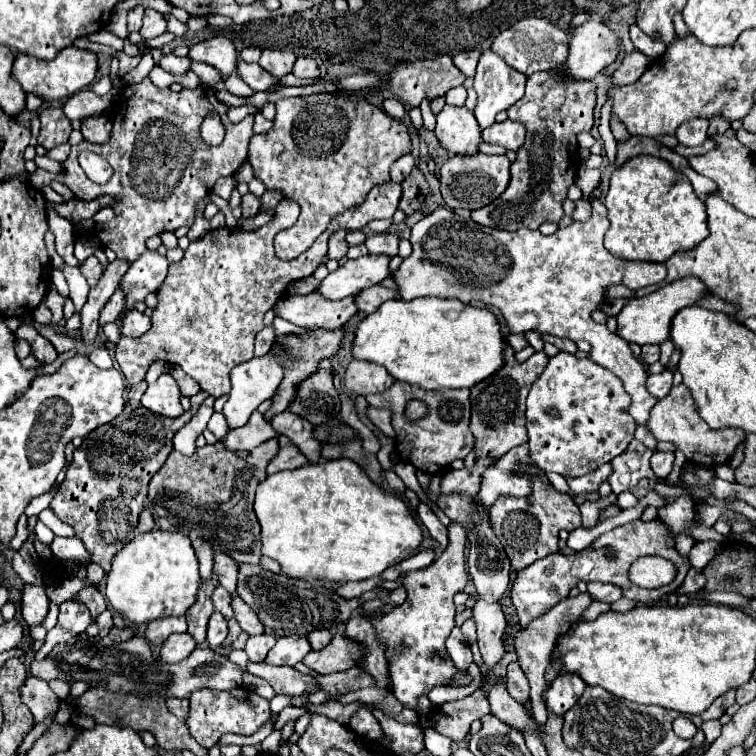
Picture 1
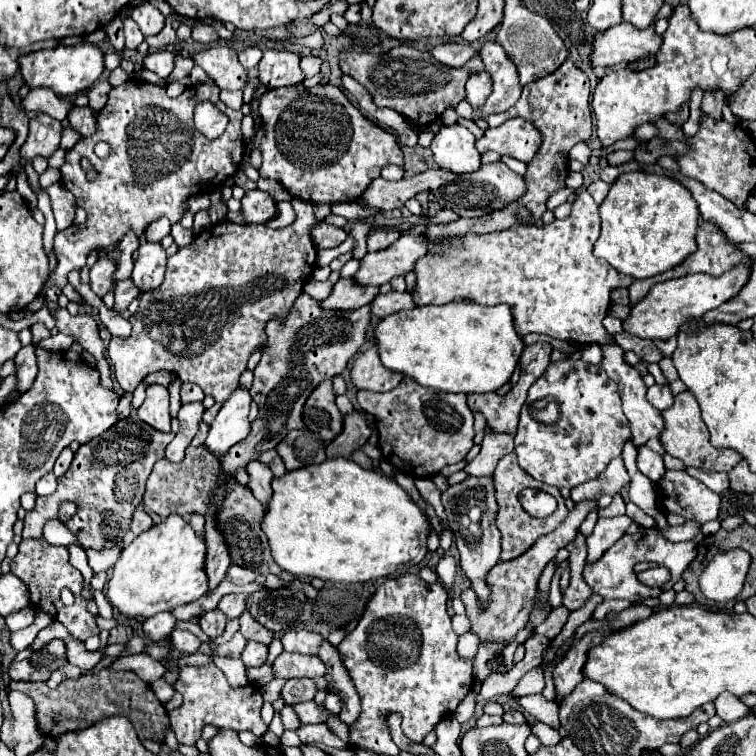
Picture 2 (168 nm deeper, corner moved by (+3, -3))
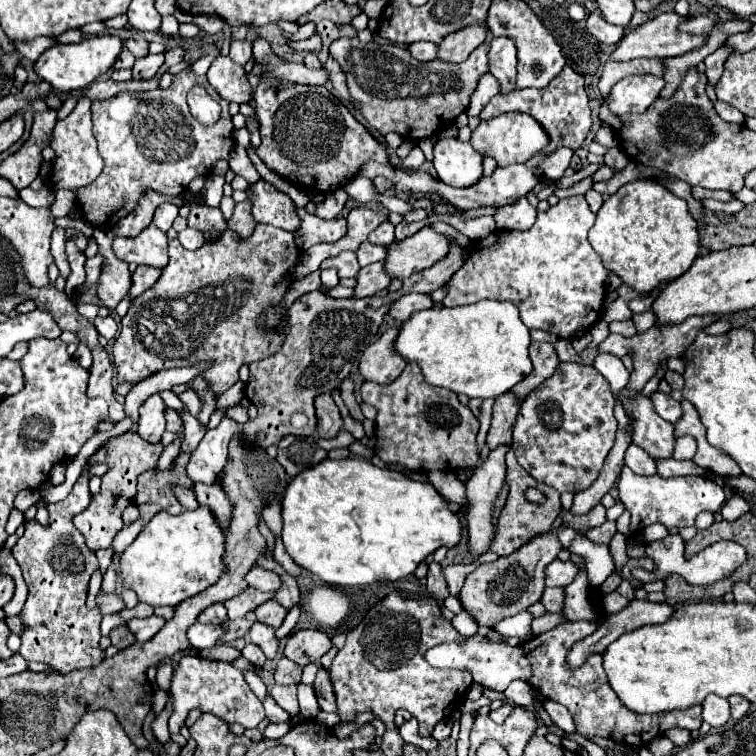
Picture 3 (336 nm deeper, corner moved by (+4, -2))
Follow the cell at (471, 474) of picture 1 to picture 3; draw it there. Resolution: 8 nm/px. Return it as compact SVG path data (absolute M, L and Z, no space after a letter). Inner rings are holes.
M512 391L500 395L494 401L494 415L492 415L492 427L488 431L486 445L498 447L500 443L510 443L512 441L512 427L516 423L516 415L520 411L522 399L518 399Z

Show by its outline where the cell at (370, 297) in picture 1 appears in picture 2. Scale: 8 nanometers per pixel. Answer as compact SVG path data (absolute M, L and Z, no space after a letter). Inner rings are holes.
M389 292L389 294L377 294L375 300L371 302L371 314L377 318L385 318L393 312L413 308L415 302L409 292Z

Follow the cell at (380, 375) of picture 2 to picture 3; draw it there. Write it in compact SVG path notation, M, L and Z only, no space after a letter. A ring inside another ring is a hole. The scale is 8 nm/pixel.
M396 327L384 331L382 337L362 353L360 373L366 381L374 381L380 385L392 383L408 365L408 361L402 359L402 355L398 355L392 349L394 341L398 337L398 331L400 329L396 329Z

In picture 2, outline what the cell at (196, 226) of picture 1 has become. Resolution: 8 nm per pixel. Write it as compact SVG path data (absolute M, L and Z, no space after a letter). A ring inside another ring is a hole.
M201 194L201 196L191 196L189 198L189 210L193 214L197 214L199 210L209 210L211 208L211 200L209 194Z

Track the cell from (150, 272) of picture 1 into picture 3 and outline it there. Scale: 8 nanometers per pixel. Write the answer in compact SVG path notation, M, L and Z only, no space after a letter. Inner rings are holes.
M150 225L136 237L116 237L112 251L126 263L164 267L168 263L168 237L156 225Z

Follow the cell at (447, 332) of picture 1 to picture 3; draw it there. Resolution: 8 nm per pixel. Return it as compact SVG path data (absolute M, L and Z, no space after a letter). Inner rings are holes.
M478 301L450 309L436 305L418 311L402 323L394 343L404 359L420 365L426 383L478 399L496 399L530 375L528 345L528 327L520 321L518 307L510 301Z

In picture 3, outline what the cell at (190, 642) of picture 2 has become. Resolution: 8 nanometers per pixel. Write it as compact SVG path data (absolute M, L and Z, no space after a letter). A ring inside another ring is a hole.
M194 623L190 629L188 629L188 639L190 639L190 645L196 647L196 649L210 649L214 645L220 643L220 637L224 635L224 625L212 625L212 623Z

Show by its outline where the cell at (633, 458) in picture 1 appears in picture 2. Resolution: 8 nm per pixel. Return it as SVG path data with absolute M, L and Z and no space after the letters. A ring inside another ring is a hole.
M615 494L613 502L607 508L599 510L599 516L621 516L621 514L625 514L625 502L623 502L621 494Z

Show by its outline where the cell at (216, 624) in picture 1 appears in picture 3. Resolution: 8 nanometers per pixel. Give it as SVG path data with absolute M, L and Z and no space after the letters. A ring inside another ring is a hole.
M214 603L198 615L198 621L200 623L224 623L226 621L226 609L222 607L222 603Z

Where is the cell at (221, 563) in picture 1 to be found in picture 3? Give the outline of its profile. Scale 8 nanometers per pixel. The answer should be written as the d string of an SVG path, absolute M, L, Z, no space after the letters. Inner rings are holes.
M258 565L252 567L252 571L248 571L246 581L248 581L248 585L262 589L262 591L278 591L282 585L282 579L278 577L278 573L268 571L264 567L258 567Z

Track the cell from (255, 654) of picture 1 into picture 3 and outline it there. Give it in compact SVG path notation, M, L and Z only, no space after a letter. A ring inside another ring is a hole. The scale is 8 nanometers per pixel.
M246 643L246 647L242 649L242 655L252 663L252 665L256 665L256 667L264 667L264 663L266 663L266 657L264 657L264 653L260 651L260 647L258 645L254 645L254 643Z

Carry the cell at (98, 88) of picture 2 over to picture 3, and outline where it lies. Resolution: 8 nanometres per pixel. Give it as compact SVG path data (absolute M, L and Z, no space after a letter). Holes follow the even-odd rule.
M80 97L74 111L56 123L52 129L50 147L56 151L56 161L52 163L52 175L48 179L48 185L52 189L68 189L76 193L78 189L90 185L102 171L104 163L96 151L96 139L92 135L92 121L90 121L90 99Z

